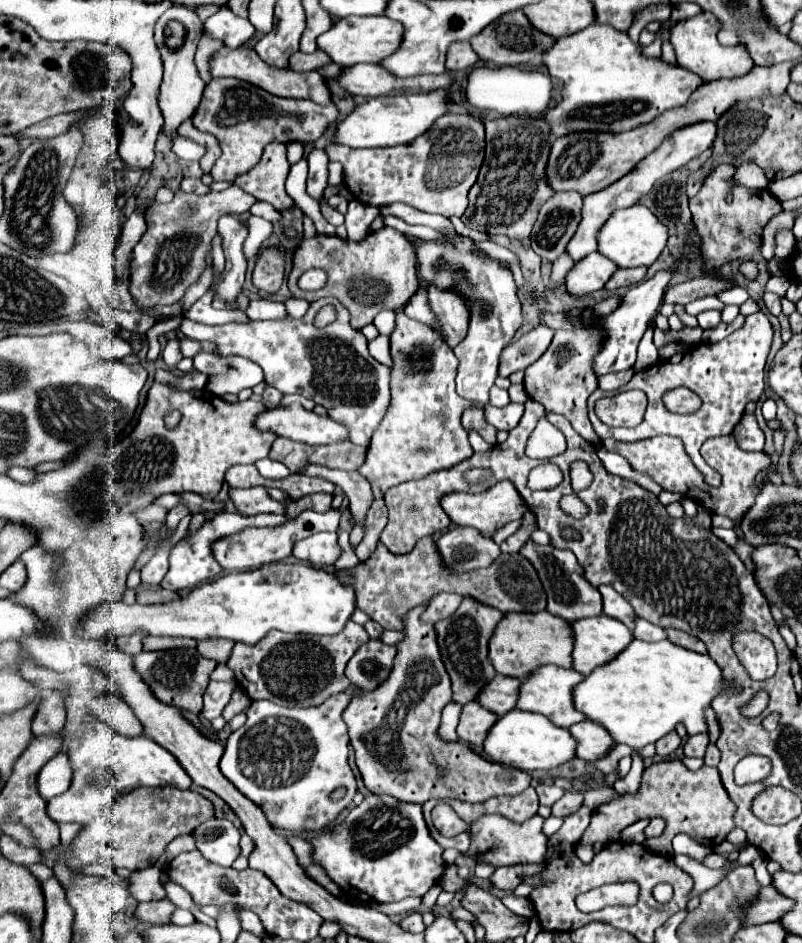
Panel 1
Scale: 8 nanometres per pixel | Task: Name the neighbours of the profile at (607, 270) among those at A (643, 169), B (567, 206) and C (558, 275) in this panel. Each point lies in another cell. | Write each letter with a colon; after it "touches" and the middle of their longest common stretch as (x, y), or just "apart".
A: touches (585, 256)
B: apart
C: touches (567, 272)

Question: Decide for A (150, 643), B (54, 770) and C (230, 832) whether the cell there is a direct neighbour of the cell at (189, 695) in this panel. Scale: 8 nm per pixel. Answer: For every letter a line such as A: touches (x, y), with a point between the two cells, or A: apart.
A: touches (168, 648)
B: apart
C: apart

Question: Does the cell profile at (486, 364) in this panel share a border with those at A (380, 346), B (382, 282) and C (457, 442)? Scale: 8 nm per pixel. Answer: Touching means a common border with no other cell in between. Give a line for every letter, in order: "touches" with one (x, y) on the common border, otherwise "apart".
A: apart
B: touches (418, 277)
C: touches (455, 382)

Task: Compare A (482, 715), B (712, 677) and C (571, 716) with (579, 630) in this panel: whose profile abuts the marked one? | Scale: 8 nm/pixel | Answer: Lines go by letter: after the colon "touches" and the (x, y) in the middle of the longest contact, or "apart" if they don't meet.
A: apart
B: touches (610, 659)
C: touches (577, 671)

